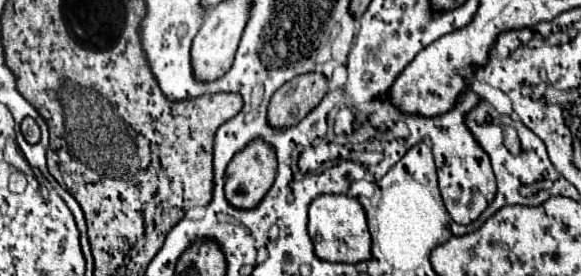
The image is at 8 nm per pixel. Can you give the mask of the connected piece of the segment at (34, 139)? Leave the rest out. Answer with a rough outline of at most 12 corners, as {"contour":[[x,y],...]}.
{"contour":[[33,118],[21,122],[21,132],[29,144],[41,140],[39,126]]}

